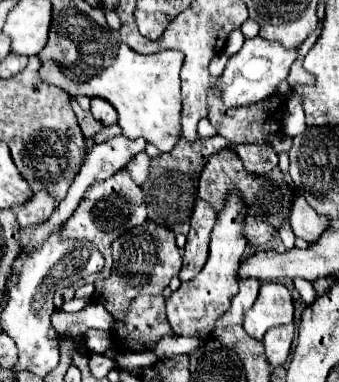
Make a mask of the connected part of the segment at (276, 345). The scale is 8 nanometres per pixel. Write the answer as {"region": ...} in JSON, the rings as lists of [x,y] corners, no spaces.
{"region":[[[284,324],[276,326],[266,332],[264,336],[264,348],[266,348],[266,358],[272,366],[282,366],[288,360],[290,346],[294,338],[294,324]]]}

